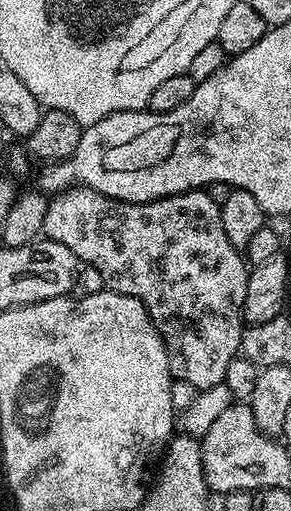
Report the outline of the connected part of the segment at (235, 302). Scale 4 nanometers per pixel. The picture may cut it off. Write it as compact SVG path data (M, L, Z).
M74 186L56 193L49 200L47 212L43 218L44 235L50 240L67 246L67 250L71 250L71 254L75 254L82 265L99 270L108 291L118 292L120 296L133 296L139 302L143 302L143 306L149 311L149 316L153 320L153 325L157 328L157 333L161 336L163 346L167 350L170 376L178 385L190 384L193 390L226 383L227 377L225 375L228 374L233 359L238 359L243 331L243 298L247 298L247 278L250 273L246 257L238 248L231 246L227 233L223 230L220 203L216 199L213 201L207 193L208 191L205 190L180 192L174 196L163 196L160 200L148 200L142 204L132 204L126 200L116 200L110 196L104 196L84 186Z

